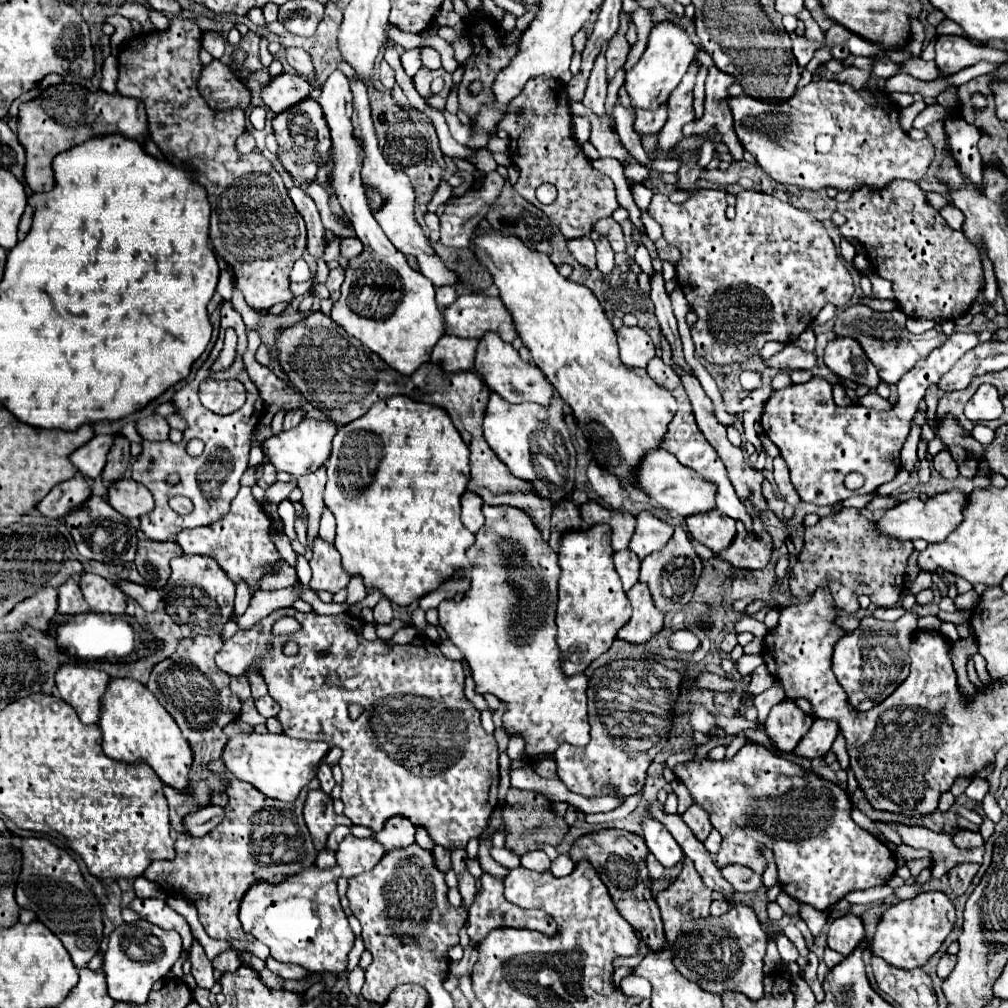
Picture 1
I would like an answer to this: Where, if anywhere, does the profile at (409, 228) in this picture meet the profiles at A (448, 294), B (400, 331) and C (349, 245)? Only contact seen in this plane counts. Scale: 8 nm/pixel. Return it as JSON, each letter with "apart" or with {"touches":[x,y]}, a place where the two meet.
{"A":{"touches":[445,284]},"B":{"touches":[355,136]},"C":"apart"}

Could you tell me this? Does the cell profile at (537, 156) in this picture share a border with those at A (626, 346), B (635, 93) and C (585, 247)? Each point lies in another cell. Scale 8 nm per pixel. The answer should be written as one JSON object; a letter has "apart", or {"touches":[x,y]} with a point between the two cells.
{"A":"apart","B":"apart","C":{"touches":[578,237]}}

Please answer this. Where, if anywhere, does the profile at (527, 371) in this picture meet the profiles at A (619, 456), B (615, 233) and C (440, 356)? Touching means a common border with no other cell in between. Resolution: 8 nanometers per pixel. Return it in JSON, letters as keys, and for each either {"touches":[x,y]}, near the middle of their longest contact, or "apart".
{"A":{"touches":[541,371]},"B":"apart","C":{"touches":[475,354]}}

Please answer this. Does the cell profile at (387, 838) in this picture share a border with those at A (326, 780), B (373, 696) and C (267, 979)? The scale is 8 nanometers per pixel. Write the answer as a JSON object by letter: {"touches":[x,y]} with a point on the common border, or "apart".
{"A":"apart","B":{"touches":[395,816]},"C":"apart"}

